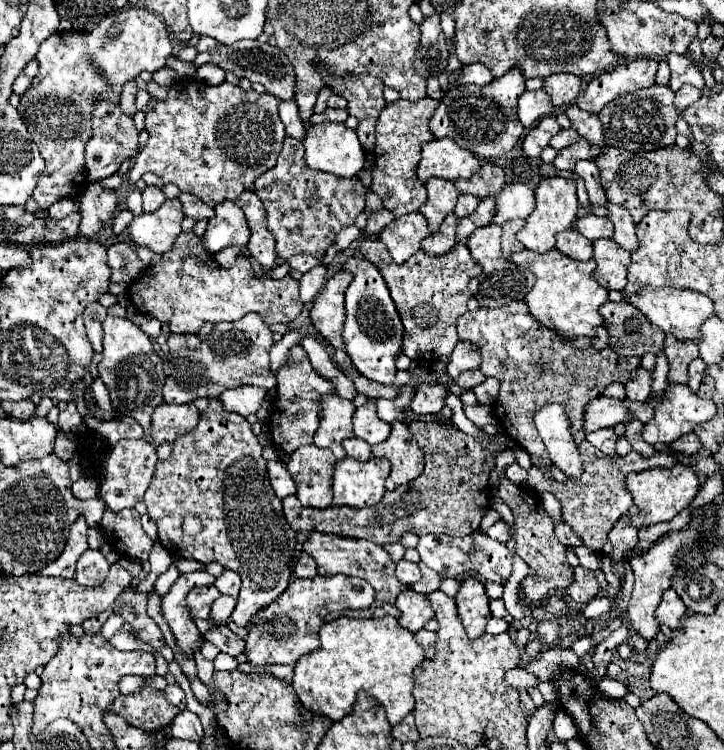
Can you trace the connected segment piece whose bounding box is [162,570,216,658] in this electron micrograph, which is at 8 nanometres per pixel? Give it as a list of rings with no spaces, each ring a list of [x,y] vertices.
[[[204,570],[190,572],[190,574],[180,574],[178,580],[174,582],[174,586],[170,588],[170,592],[162,598],[162,616],[168,622],[180,652],[186,654],[188,658],[194,658],[194,652],[200,650],[202,634],[196,628],[194,620],[190,618],[186,594],[188,594],[188,590],[192,590],[196,586],[214,584],[214,580],[216,578],[210,576]]]

